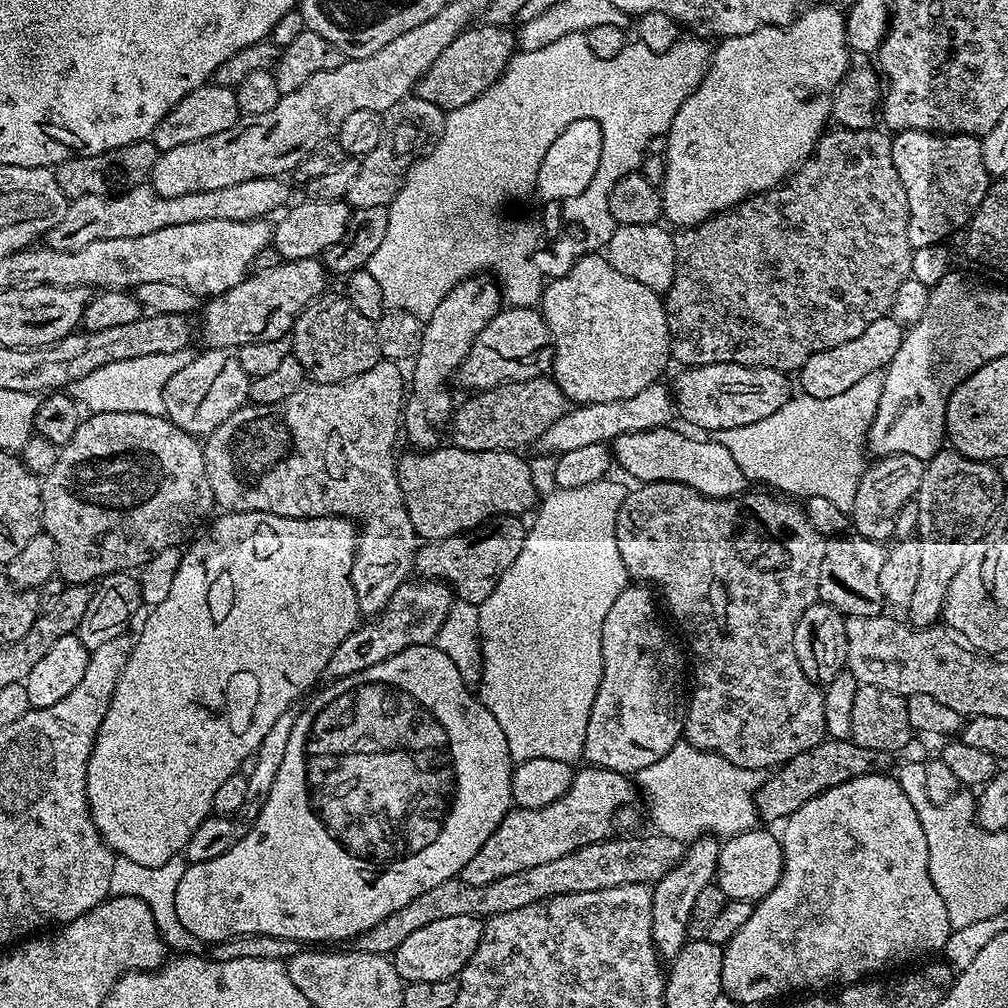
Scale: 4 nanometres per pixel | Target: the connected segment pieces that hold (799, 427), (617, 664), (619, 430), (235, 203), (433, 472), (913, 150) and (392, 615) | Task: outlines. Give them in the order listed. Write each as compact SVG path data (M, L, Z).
M875 372L866 374L866 378L850 386L846 394L834 394L834 398L810 398L796 394L789 398L782 410L770 414L770 418L762 418L762 422L750 422L750 426L738 426L734 430L722 430L715 433L714 439L734 454L734 462L742 466L742 474L749 481L761 480L764 483L761 485L792 498L817 496L848 514L854 506L860 473L866 467L866 437L878 410L878 398L882 398L883 385L884 373Z
M629 583L614 598L614 606L610 606L606 622L602 622L602 678L586 722L582 753L589 765L638 774L646 766L654 766L658 758L666 758L673 746L681 743L686 711L686 656L660 621L655 599L651 587Z
M657 382L646 386L631 398L622 398L622 402L594 402L569 407L569 410L546 434L542 434L538 441L538 448L551 454L559 454L566 450L579 450L581 446L608 444L618 439L622 434L645 432L651 428L663 428L673 423L674 397L663 383Z
M267 176L238 182L238 186L222 186L222 190L178 194L178 198L162 198L162 194L150 186L132 188L118 196L83 196L69 203L62 222L46 233L46 244L54 250L69 252L82 250L82 246L90 246L90 242L102 238L138 238L142 234L154 234L154 230L166 230L166 226L186 226L186 222L268 218L271 212L279 213L289 203L284 182L275 176Z
M455 446L431 450L408 450L396 462L396 477L402 486L406 514L414 522L421 541L463 536L493 516L523 517L537 507L536 480L519 451L471 452Z
M906 130L892 136L892 157L910 206L908 237L912 249L939 244L947 241L951 232L967 229L990 183L977 137Z
M416 578L405 582L391 595L390 602L380 615L357 625L357 628L342 640L338 650L334 650L330 658L327 675L332 680L341 680L350 674L358 674L358 670L378 666L378 662L386 662L386 658L410 646L433 643L438 630L442 630L442 622L446 622L453 603L452 589L441 580Z

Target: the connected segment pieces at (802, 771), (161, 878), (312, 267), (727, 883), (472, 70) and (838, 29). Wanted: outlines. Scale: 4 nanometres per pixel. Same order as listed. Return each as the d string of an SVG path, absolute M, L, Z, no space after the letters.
M825 738L818 746L802 750L802 754L794 754L794 758L788 763L779 765L771 774L765 775L764 783L756 792L756 815L761 821L783 822L794 814L794 810L798 810L798 806L806 806L810 798L822 794L827 788L842 786L842 782L850 782L850 778L871 772L884 772L888 760L889 753L863 748L852 739Z
M179 855L164 863L160 867L144 867L138 863L132 862L125 856L117 856L113 873L110 874L110 894L118 897L136 897L139 900L146 901L154 914L155 925L158 926L160 936L165 945L176 954L201 955L204 950L202 940L195 938L190 930L178 921L178 912L176 908L176 892L178 884L185 874L187 861Z
M316 258L286 260L270 269L253 271L238 286L211 297L203 305L205 345L212 350L235 350L250 342L274 342L274 338L289 335L306 305L325 295L324 276L326 269Z
M757 826L748 832L739 832L737 836L729 836L721 843L716 867L715 883L726 894L729 900L758 901L766 898L774 886L778 886L778 878L782 878L784 869L784 846L779 835L767 832L764 826Z
M481 23L481 28L469 26L434 58L434 66L426 70L426 74L416 84L415 95L426 102L434 102L445 114L458 110L458 106L466 106L466 102L474 102L478 94L482 94L506 70L517 51L515 35L509 29L500 28L497 24Z
M817 3L811 8L804 9L797 15L795 20L788 24L765 24L750 34L741 36L725 36L719 41L720 44L710 56L710 63L704 77L701 78L699 86L678 106L678 114L674 114L674 122L670 122L666 133L666 143L664 146L664 157L666 158L666 174L664 182L660 188L662 198L663 219L669 225L676 224L677 229L693 228L695 224L701 224L704 220L709 220L719 212L724 212L727 208L733 208L735 204L741 204L749 196L756 196L760 192L765 192L778 184L785 183L788 177L808 159L816 148L816 143L826 131L826 125L830 120L830 100L827 95L835 89L844 76L844 71L848 69L850 63L850 49L846 42L846 26L844 25L845 13L839 12L836 8L831 8L828 4Z

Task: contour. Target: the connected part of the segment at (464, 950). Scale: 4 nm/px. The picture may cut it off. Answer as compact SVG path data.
M463 916L462 918L442 918L438 922L430 922L430 926L422 926L422 930L414 930L402 946L394 953L397 972L404 982L438 982L459 977L460 971L470 962L474 950L478 950L478 942L484 933L485 921L479 916Z

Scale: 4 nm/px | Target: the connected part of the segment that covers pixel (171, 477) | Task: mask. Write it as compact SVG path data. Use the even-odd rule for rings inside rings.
M94 412L85 415L77 430L74 431L73 437L57 451L54 470L50 470L50 474L43 477L40 493L42 494L42 510L40 511L42 528L50 538L54 538L56 571L67 585L92 584L115 572L127 572L143 568L146 562L150 562L150 558L154 554L167 548L183 545L189 539L188 531L211 508L214 508L210 482L206 478L204 449L201 441L197 437L191 436L186 430L174 426L165 415L155 416L154 414L138 414L137 412Z

